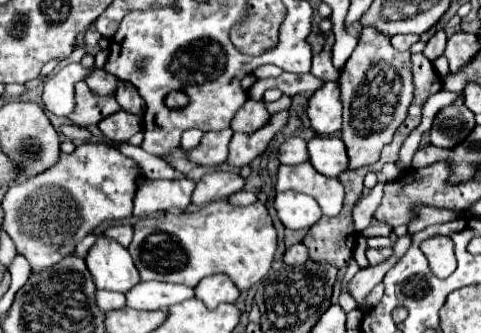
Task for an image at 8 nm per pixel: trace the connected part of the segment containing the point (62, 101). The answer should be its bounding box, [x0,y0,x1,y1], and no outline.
[43,64,93,116]

